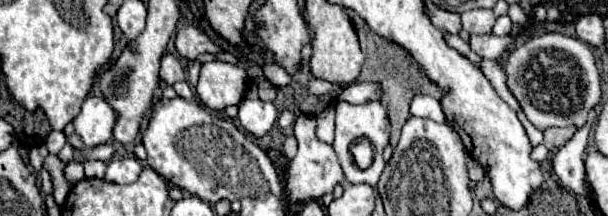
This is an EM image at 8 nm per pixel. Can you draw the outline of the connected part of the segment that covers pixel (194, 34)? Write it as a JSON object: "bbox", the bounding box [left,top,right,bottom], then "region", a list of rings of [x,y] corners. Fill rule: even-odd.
{"bbox":[174,26,220,60],"region":[[[184,26],[176,32],[176,38],[174,38],[174,48],[176,52],[186,58],[186,60],[194,60],[200,52],[218,52],[220,48],[198,28],[194,26]]]}

